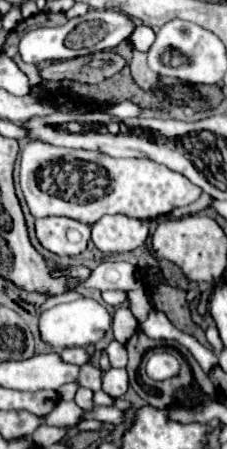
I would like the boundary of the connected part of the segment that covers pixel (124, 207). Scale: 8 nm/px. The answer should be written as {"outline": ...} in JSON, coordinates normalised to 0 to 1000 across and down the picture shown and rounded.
{"outline":[[[172,314],[119,318],[93,341],[93,376],[84,376],[84,412],[128,457],[145,483],[216,483],[216,479],[278,479],[339,488],[357,497],[419,497],[454,479],[559,479],[621,492],[674,492],[718,479],[744,479],[771,461],[833,457],[877,443],[894,430],[885,416],[850,412],[797,385],[736,376],[665,354],[498,354],[436,336],[339,336],[339,332],[278,332],[233,323],[189,323]]]}

